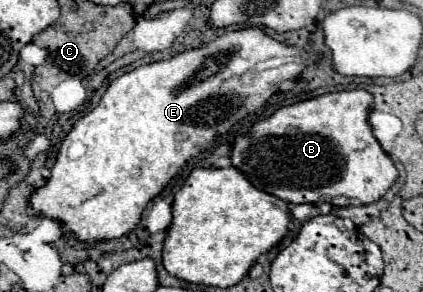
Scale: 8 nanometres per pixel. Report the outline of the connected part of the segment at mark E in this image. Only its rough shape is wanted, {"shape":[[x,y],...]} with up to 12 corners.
{"shape":[[258,27],[120,75],[32,209],[126,235],[306,67]]}

